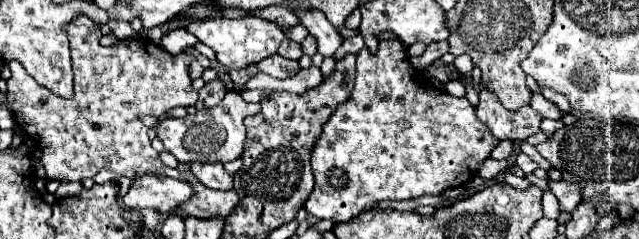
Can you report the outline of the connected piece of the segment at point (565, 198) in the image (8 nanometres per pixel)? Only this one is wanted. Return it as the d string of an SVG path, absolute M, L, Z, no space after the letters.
M565 180L549 182L549 188L551 188L551 192L555 194L555 198L559 200L561 212L571 214L573 208L577 208L577 204L581 202L581 192L577 190L577 186L569 186Z

